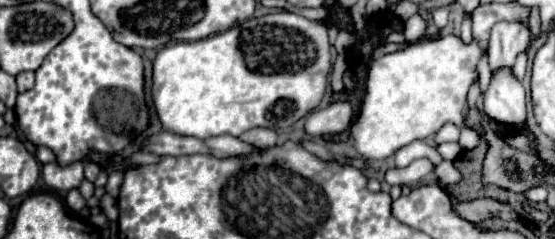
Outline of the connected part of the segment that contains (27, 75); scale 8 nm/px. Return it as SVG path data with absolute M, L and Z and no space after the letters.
M24 71L16 75L16 83L18 83L18 91L28 91L34 87L34 71Z

